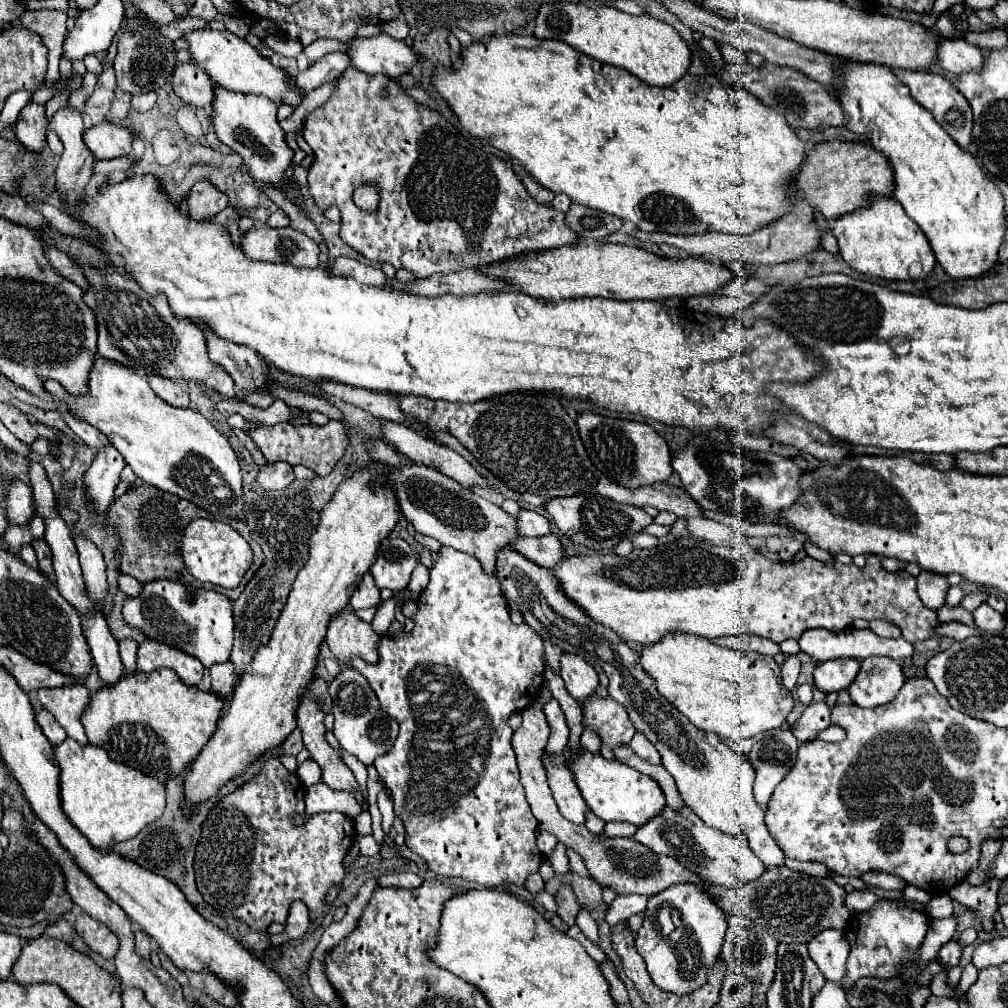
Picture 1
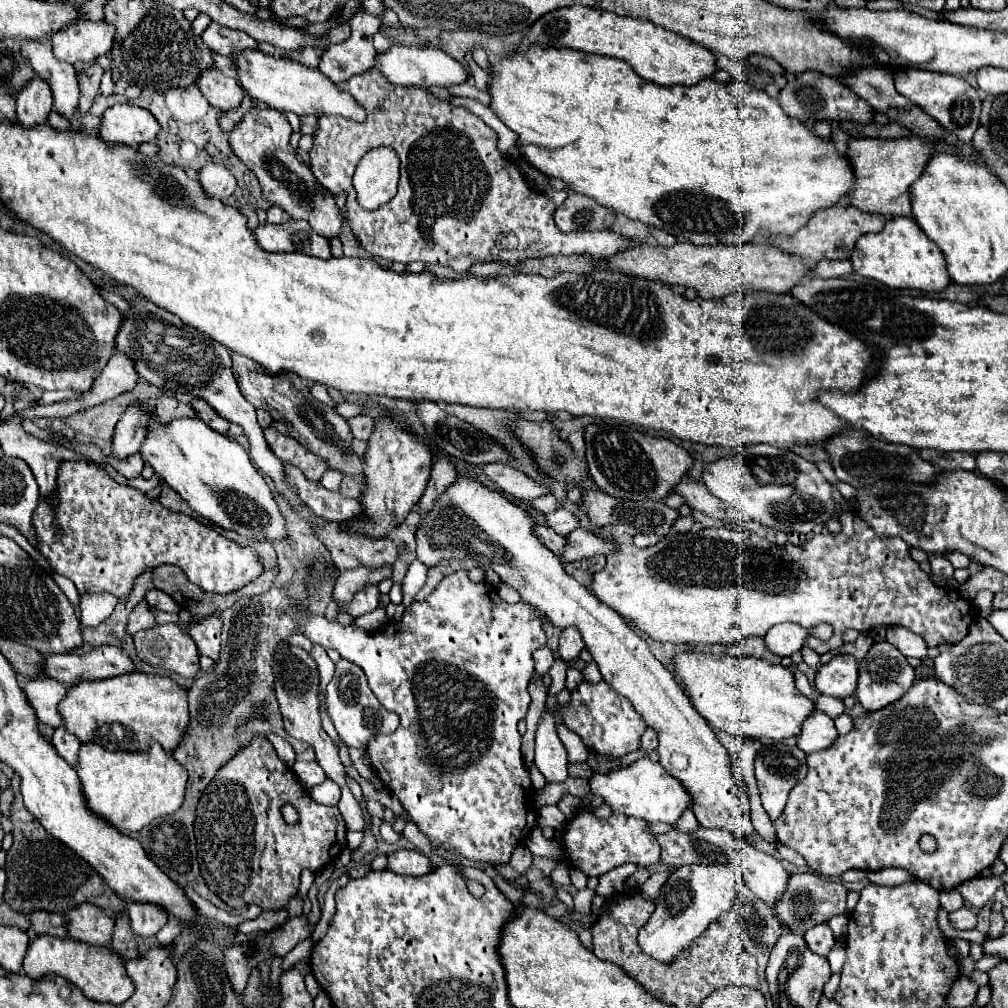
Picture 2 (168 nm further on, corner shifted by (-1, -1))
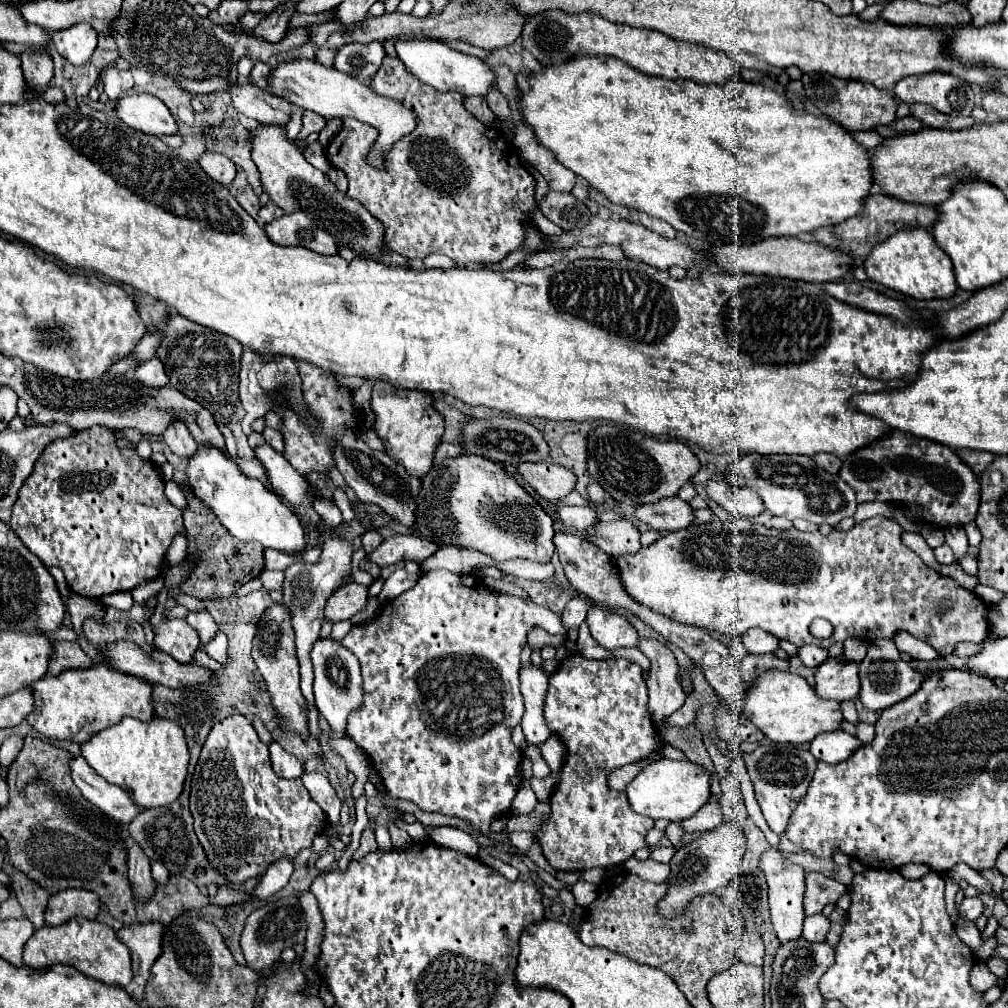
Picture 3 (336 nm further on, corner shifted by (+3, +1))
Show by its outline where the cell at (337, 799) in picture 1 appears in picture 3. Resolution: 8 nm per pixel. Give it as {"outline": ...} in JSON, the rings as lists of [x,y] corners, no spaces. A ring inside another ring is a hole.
{"outline":[[[304,772],[302,776],[302,782],[304,786],[308,788],[310,796],[320,804],[320,808],[324,810],[326,818],[330,824],[338,824],[340,820],[340,808],[342,808],[342,802],[336,794],[336,790],[332,788],[332,784],[328,782],[328,778],[320,772]]]}

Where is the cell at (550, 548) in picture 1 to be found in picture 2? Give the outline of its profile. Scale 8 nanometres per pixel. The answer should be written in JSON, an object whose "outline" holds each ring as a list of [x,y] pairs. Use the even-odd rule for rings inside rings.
{"outline":[[[576,530],[568,534],[568,542],[560,554],[560,560],[564,564],[568,562],[576,562],[582,558],[590,558],[596,554],[608,554],[614,552],[616,546],[604,538],[598,538],[596,534],[588,532],[588,530]]]}

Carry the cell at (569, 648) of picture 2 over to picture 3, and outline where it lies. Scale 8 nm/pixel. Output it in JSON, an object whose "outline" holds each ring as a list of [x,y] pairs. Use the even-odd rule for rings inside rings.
{"outline":[[[582,594],[574,596],[574,598],[566,604],[566,608],[564,608],[564,612],[562,612],[564,626],[566,626],[566,628],[578,628],[580,622],[584,622],[590,606],[592,606],[590,598],[586,598],[586,596],[582,596]]]}

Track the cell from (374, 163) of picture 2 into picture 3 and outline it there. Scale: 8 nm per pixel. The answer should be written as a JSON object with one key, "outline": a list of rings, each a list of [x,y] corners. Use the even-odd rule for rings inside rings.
{"outline":[[[290,60],[282,62],[272,70],[270,76],[272,92],[280,94],[282,98],[288,98],[294,106],[312,110],[324,118],[356,118],[360,122],[366,122],[374,126],[380,136],[378,142],[368,156],[368,162],[374,164],[376,168],[382,166],[382,154],[392,146],[396,140],[402,136],[410,134],[416,128],[416,114],[414,110],[406,108],[402,102],[396,102],[394,98],[384,98],[378,92],[374,92],[370,86],[358,82],[350,74],[342,74],[334,68],[326,68],[316,60]]]}

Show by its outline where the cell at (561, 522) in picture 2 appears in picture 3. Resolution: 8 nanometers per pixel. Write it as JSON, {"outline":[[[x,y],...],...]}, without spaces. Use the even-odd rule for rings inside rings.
{"outline":[[[562,506],[560,508],[560,520],[564,522],[564,526],[568,528],[576,528],[576,530],[590,530],[596,522],[596,510],[592,506]]]}

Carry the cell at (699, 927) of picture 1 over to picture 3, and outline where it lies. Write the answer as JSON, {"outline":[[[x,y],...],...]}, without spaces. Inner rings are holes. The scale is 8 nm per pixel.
{"outline":[[[724,818],[724,822],[708,832],[704,832],[702,836],[698,836],[696,840],[684,844],[676,856],[670,860],[670,868],[672,874],[668,878],[668,894],[664,900],[660,900],[660,916],[670,918],[670,916],[678,916],[684,912],[684,908],[688,906],[688,902],[700,894],[716,894],[720,892],[724,886],[728,886],[728,882],[737,876],[740,872],[742,864],[742,854],[746,850],[746,830],[740,822],[736,820],[728,820]]]}

